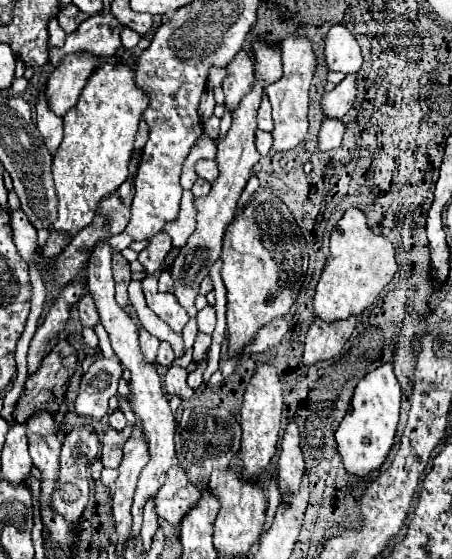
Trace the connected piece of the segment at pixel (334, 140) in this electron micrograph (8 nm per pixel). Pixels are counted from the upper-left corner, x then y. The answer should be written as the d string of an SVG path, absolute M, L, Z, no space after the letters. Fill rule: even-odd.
M326 119L320 127L320 133L318 133L318 149L320 151L330 151L334 147L340 147L342 135L344 135L342 121Z

